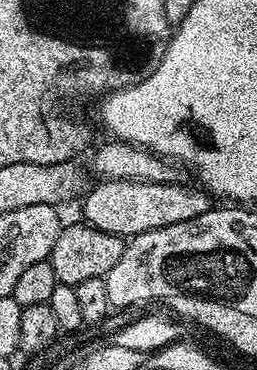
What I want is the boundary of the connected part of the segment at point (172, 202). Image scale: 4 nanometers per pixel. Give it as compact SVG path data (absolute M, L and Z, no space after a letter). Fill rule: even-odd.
M101 180L94 183L80 201L84 223L95 230L132 238L159 230L163 226L175 226L175 222L187 222L187 218L199 218L211 206L210 193L200 187L188 188L182 182L160 184L143 180Z

